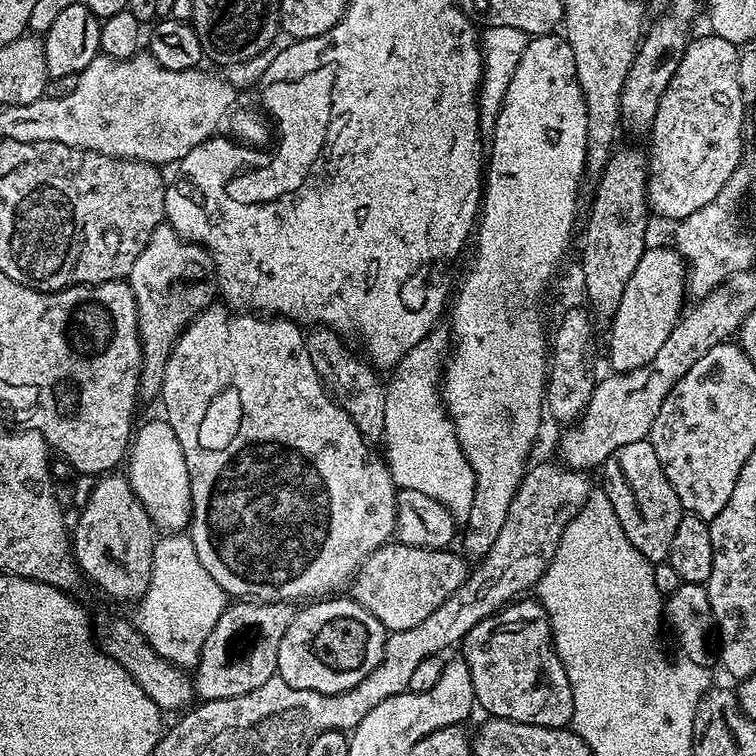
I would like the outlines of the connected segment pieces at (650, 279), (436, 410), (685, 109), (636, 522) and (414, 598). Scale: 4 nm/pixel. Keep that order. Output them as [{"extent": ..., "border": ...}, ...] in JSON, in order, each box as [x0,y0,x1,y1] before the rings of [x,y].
[{"extent":[608,247,688,373],"border":[[[645,247],[642,258],[638,258],[638,266],[634,266],[634,274],[630,274],[630,282],[626,282],[622,302],[618,302],[618,310],[610,318],[608,360],[613,373],[634,371],[654,358],[679,323],[686,308],[684,296],[687,292],[688,265],[675,247]]]},{"extent":[382,330,476,522],"border":[[[433,330],[429,332],[418,346],[411,348],[400,359],[399,364],[391,369],[389,380],[386,380],[386,430],[382,437],[383,455],[386,457],[388,473],[397,489],[409,488],[419,490],[422,494],[430,494],[455,518],[457,522],[467,521],[470,506],[474,506],[474,490],[476,475],[468,459],[464,457],[462,446],[456,437],[452,420],[448,417],[448,409],[442,399],[442,373],[446,357],[450,352],[450,336],[447,331]]]},{"extent":[646,34,746,222],"border":[[[706,34],[697,38],[689,39],[688,49],[682,54],[682,62],[678,62],[678,68],[674,70],[674,76],[670,78],[670,86],[666,86],[666,94],[662,94],[662,102],[658,102],[658,114],[654,114],[654,122],[650,139],[652,145],[646,148],[648,157],[648,207],[653,213],[656,212],[660,216],[665,216],[671,222],[679,222],[686,219],[690,214],[694,214],[698,210],[702,210],[702,206],[706,206],[710,202],[714,202],[714,198],[718,198],[718,194],[722,190],[722,186],[726,186],[726,182],[734,174],[736,168],[741,167],[744,156],[744,147],[746,141],[744,139],[744,125],[746,117],[746,105],[742,100],[742,89],[738,82],[738,66],[741,49],[737,45],[731,44],[725,38],[718,37],[713,34]]]},{"extent":[602,439,686,565],"border":[[[651,439],[627,443],[615,450],[602,465],[604,484],[602,491],[610,498],[610,506],[614,506],[614,514],[618,514],[618,522],[622,522],[622,530],[626,530],[626,538],[653,565],[665,563],[670,554],[670,542],[678,531],[678,522],[686,515],[684,507],[678,502],[678,494],[674,494],[674,486],[670,486],[670,478],[662,470],[662,462],[658,462],[658,454],[654,454]]]},{"extent":[351,542,470,632],"border":[[[399,542],[383,544],[360,563],[354,583],[351,585],[351,588],[353,587],[351,595],[366,611],[374,614],[374,618],[378,618],[378,622],[388,632],[397,632],[416,626],[418,622],[422,622],[422,618],[428,618],[438,606],[442,606],[446,598],[455,596],[468,579],[470,568],[469,565],[464,565],[465,557],[459,551],[458,553],[452,551],[438,548],[415,548]]]}]

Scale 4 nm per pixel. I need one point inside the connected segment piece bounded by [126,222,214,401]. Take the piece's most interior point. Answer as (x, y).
(161, 279)

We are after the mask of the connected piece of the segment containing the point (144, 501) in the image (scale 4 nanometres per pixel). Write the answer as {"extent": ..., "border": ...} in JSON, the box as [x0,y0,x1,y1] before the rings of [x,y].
{"extent":[126,418,192,534],"border":[[[159,418],[160,420],[148,420],[144,425],[135,429],[134,435],[130,441],[130,451],[126,456],[126,475],[128,477],[128,487],[132,488],[136,497],[140,499],[140,505],[146,510],[146,514],[152,519],[153,529],[159,530],[164,534],[180,534],[189,527],[192,518],[192,499],[190,498],[190,478],[188,477],[188,471],[184,465],[184,459],[182,458],[182,446],[178,446],[178,438],[174,438],[174,430],[169,426],[167,419]]]}

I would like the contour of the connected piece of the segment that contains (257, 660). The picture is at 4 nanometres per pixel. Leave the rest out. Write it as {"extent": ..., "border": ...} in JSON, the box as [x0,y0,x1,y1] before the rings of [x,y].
{"extent":[190,598,293,701],"border":[[[240,598],[229,603],[200,651],[200,661],[190,680],[195,695],[201,701],[238,698],[250,690],[258,690],[262,682],[273,680],[277,675],[278,646],[293,615],[293,605],[288,602]]]}

